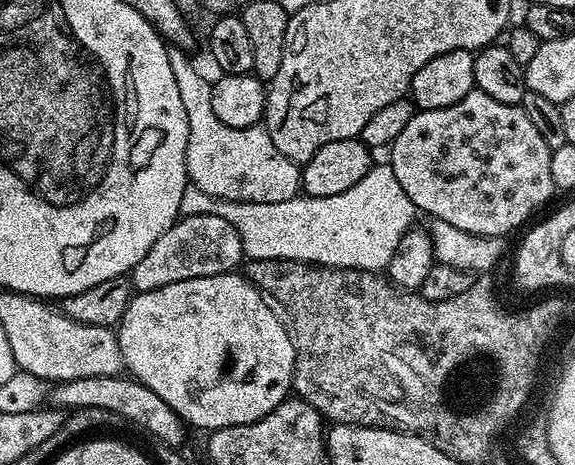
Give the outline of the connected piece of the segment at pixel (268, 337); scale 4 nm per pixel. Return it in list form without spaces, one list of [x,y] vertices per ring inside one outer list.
[[[233,272],[230,274],[215,274],[214,276],[198,276],[190,280],[178,280],[178,284],[166,284],[157,290],[151,290],[145,294],[137,293],[128,306],[128,311],[118,323],[118,337],[120,340],[120,351],[124,353],[124,365],[135,377],[153,390],[176,414],[184,419],[185,423],[202,426],[206,432],[221,430],[227,426],[241,426],[258,421],[266,416],[278,404],[282,404],[289,397],[292,390],[292,377],[296,374],[296,363],[298,353],[284,322],[272,311],[268,304],[269,299],[265,297],[259,286],[249,280],[243,273]]]

